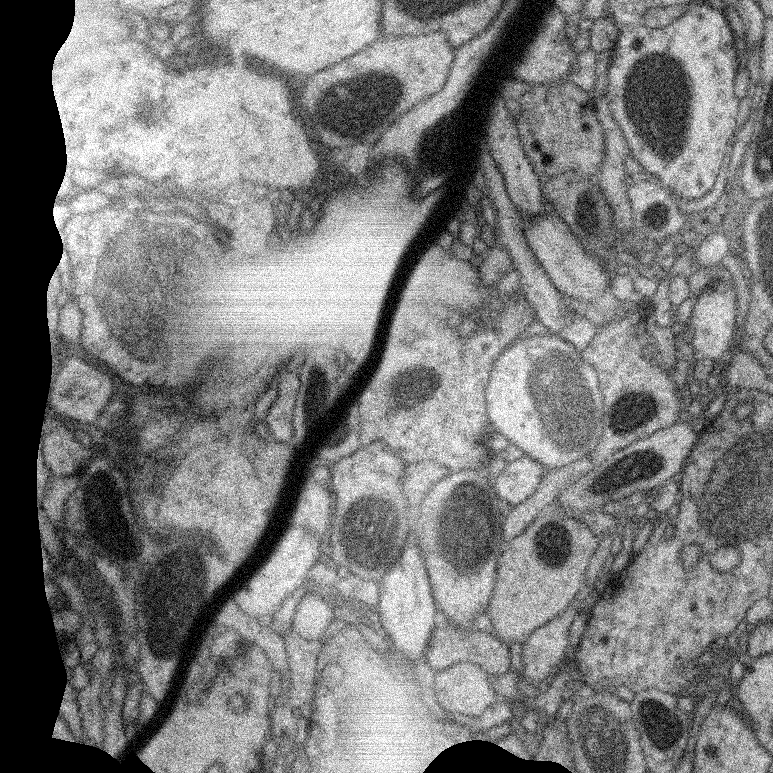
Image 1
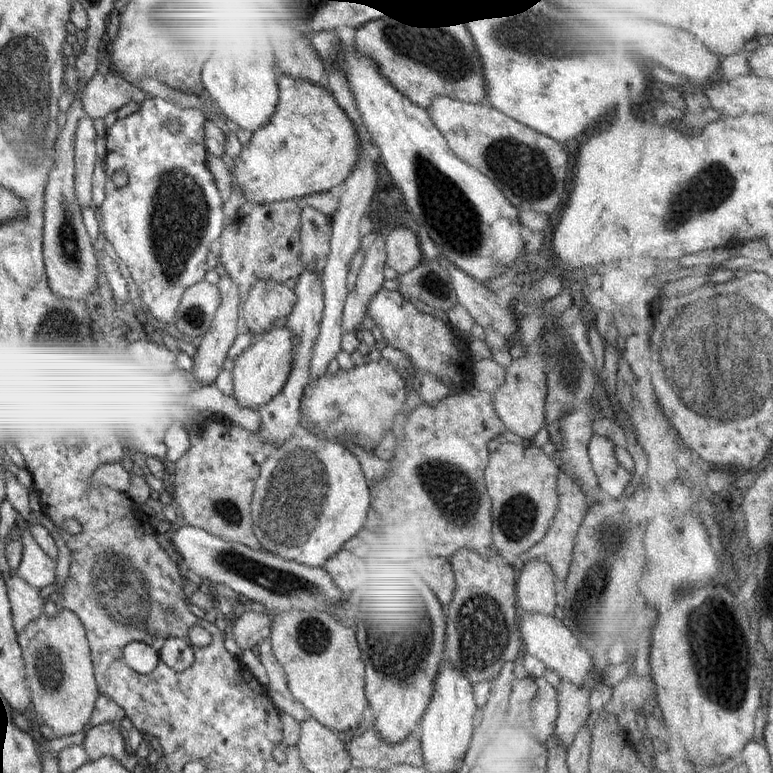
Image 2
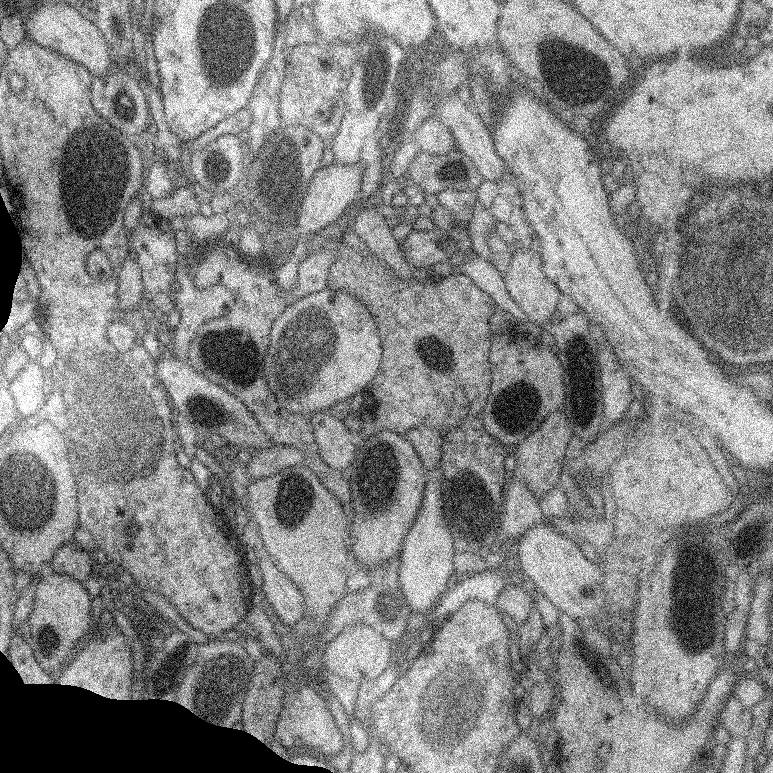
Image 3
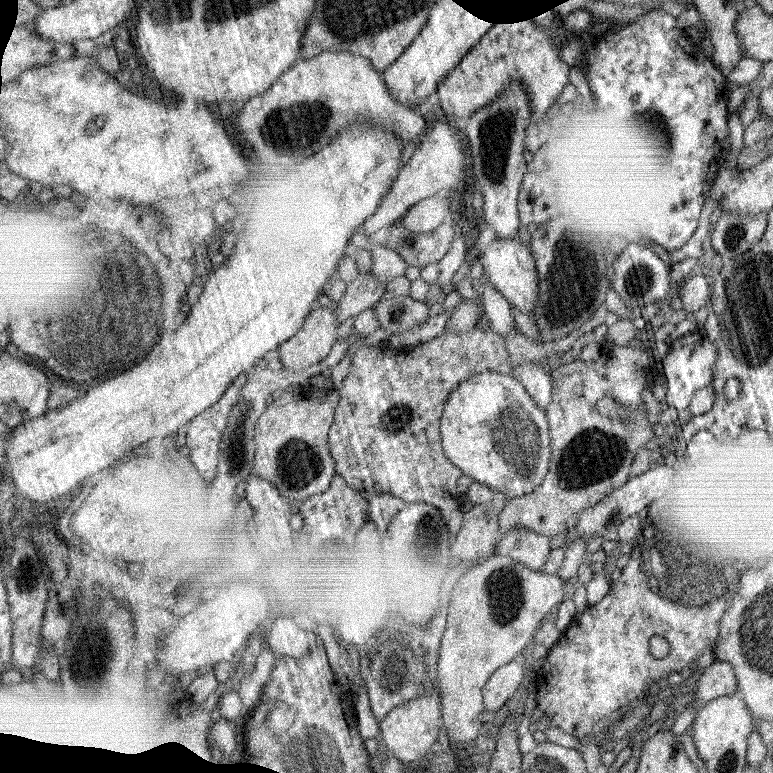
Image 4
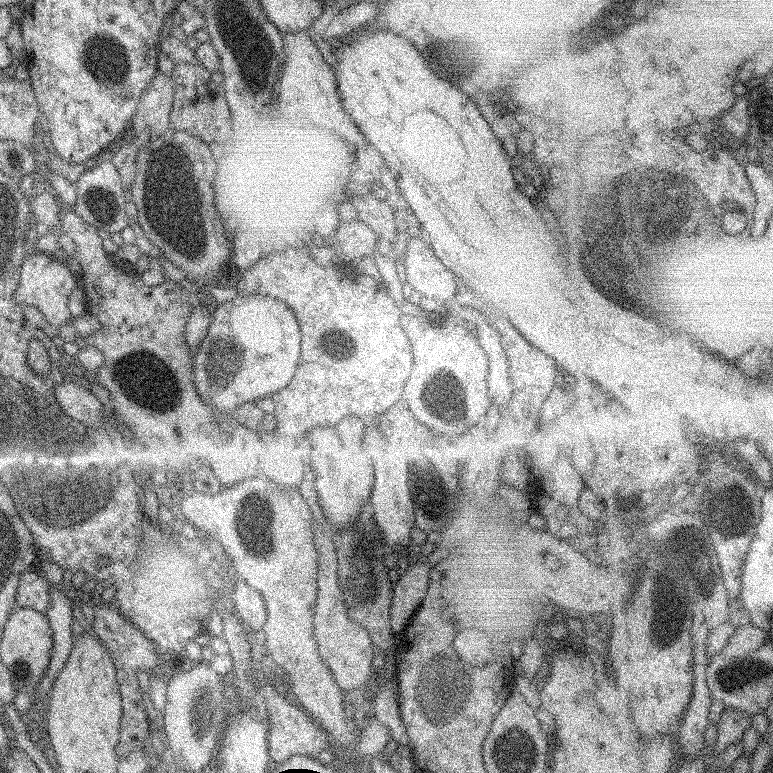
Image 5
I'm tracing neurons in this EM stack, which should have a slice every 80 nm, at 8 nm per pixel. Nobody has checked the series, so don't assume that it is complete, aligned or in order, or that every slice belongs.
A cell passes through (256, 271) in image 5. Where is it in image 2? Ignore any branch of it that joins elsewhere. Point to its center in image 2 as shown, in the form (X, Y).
(436, 501)

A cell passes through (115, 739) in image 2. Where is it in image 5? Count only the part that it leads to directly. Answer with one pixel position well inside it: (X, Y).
(33, 592)

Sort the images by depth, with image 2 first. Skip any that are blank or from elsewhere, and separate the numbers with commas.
2, 1, 3, 4, 5

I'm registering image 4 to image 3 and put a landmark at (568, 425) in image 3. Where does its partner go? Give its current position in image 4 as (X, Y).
(244, 474)

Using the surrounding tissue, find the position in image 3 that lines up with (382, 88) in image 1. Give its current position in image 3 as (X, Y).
(555, 50)

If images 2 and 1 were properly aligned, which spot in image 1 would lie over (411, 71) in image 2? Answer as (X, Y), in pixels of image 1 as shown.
(477, 7)

